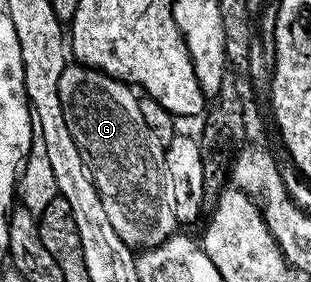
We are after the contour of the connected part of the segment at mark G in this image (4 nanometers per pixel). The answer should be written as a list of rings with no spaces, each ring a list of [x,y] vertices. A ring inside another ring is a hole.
[[[68,65],[58,81],[58,101],[62,101],[66,129],[70,129],[70,137],[74,137],[78,153],[82,153],[82,161],[92,183],[98,189],[98,197],[102,197],[106,217],[110,217],[110,225],[114,225],[114,233],[118,233],[125,245],[133,249],[157,247],[171,235],[177,234],[178,224],[174,217],[173,202],[166,193],[165,144],[152,132],[150,125],[142,121],[137,92],[129,84],[103,75],[93,67]]]

